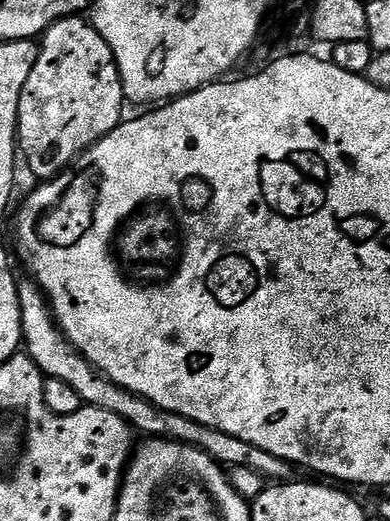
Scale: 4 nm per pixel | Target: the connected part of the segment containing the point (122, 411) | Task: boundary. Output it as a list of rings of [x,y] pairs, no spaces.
[[[34,280],[19,281],[19,302],[21,303],[21,327],[23,328],[23,344],[27,356],[37,363],[44,378],[62,379],[69,383],[77,395],[81,395],[84,406],[92,405],[105,411],[113,411],[113,415],[121,415],[131,424],[132,429],[151,439],[165,441],[180,441],[186,445],[197,447],[205,451],[215,461],[224,467],[253,467],[271,483],[291,483],[296,480],[296,466],[281,459],[277,455],[269,455],[269,451],[261,451],[261,447],[253,447],[245,443],[245,439],[237,439],[237,435],[225,435],[225,431],[217,431],[213,427],[205,427],[205,423],[197,423],[197,419],[185,419],[185,415],[170,413],[144,401],[136,393],[122,389],[108,377],[100,375],[95,366],[82,357],[79,352],[67,342],[67,336],[59,329],[55,316],[51,313],[51,306],[47,304],[47,296]]]

